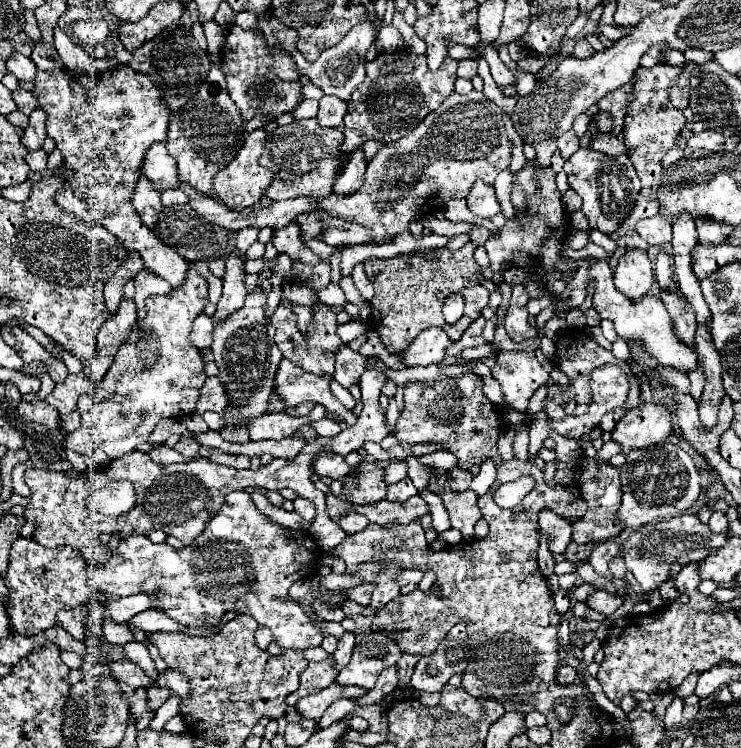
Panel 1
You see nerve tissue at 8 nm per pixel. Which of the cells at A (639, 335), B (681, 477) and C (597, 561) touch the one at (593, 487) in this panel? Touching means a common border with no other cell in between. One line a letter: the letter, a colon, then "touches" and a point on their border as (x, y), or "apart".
A: apart
B: touches (621, 499)
C: touches (604, 541)

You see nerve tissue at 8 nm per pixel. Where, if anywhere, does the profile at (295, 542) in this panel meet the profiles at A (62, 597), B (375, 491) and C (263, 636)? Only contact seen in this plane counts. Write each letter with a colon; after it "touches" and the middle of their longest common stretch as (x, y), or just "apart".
A: touches (86, 581)
B: apart
C: touches (268, 628)

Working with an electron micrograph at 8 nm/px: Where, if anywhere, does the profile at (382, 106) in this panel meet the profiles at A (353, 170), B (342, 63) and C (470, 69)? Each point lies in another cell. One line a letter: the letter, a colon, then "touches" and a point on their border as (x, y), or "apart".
A: touches (350, 158)
B: touches (360, 83)
C: touches (456, 70)

